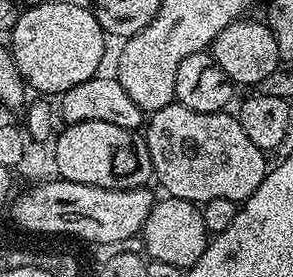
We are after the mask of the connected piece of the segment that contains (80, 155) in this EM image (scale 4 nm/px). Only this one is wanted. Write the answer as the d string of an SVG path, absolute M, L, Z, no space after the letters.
M79 121L62 126L52 147L56 174L67 181L122 191L145 187L148 179L154 178L144 134L107 125L107 121Z

